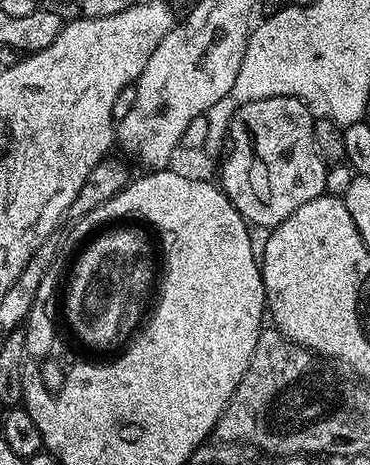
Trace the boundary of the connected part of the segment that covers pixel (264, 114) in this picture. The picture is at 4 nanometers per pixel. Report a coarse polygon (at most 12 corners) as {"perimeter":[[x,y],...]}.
{"perimeter":[[287,95],[230,118],[220,186],[279,227],[324,194],[316,116]]}

